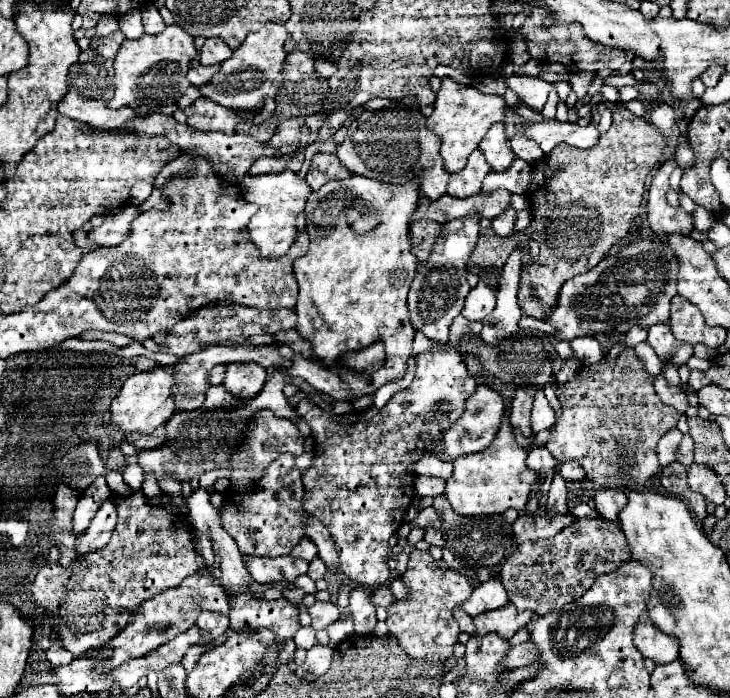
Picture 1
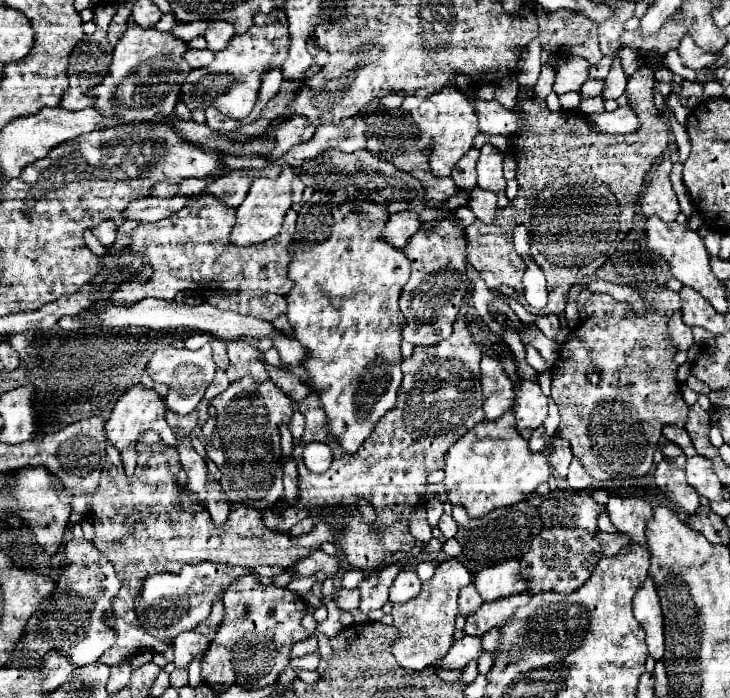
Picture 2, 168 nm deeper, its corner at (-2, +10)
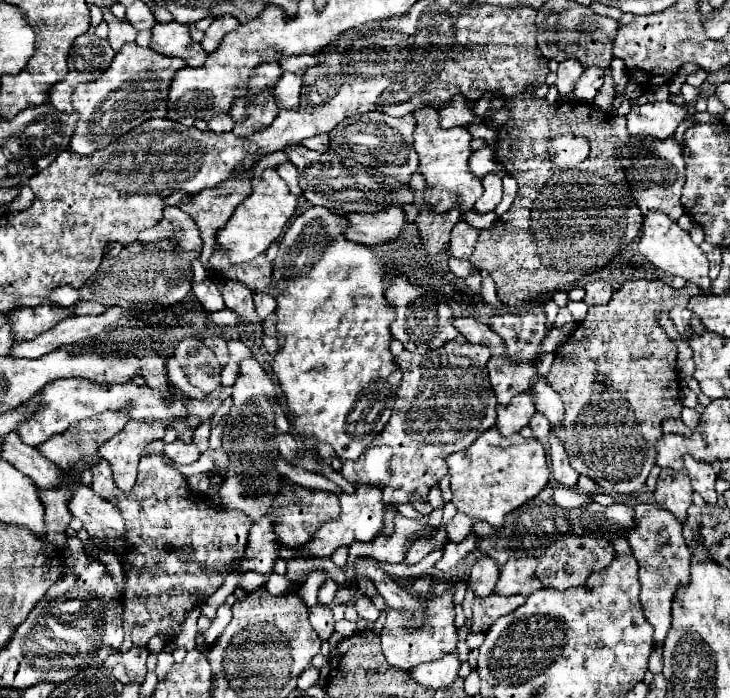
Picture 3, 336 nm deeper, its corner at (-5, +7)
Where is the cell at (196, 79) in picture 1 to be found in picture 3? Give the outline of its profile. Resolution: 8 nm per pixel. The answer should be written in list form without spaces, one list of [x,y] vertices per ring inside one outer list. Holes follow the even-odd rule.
[[[176,20],[172,22],[156,22],[152,28],[152,42],[150,48],[158,54],[164,56],[178,56],[184,58],[190,68],[198,68],[206,60],[206,52],[202,50],[200,44],[192,42],[188,26],[178,24]]]

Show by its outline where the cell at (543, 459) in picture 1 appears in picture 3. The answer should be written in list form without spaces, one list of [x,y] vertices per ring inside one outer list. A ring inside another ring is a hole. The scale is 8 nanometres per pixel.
[[[536,410],[536,414],[530,418],[530,424],[528,424],[530,428],[532,428],[532,434],[534,434],[534,438],[538,438],[538,440],[544,440],[546,436],[548,436],[548,432],[550,432],[550,422],[546,420],[546,416],[542,416],[542,412],[538,412]]]

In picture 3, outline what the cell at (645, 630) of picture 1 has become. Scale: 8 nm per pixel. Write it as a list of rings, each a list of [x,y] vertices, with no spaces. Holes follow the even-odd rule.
[[[636,504],[636,528],[628,534],[632,554],[640,566],[640,602],[644,616],[654,626],[654,642],[662,646],[670,630],[672,620],[672,600],[678,588],[690,582],[690,550],[682,536],[682,524],[666,510],[654,504]]]

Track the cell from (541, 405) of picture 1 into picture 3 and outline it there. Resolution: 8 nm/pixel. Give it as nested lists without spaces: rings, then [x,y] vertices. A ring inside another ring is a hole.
[[[518,394],[518,396],[514,396],[514,400],[510,400],[508,406],[498,404],[496,428],[500,430],[502,436],[512,436],[512,434],[520,432],[524,426],[528,426],[528,420],[532,418],[534,410],[536,408],[532,404],[530,394]]]

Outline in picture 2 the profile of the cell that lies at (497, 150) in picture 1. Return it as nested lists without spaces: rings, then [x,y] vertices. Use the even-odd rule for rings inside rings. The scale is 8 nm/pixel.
[[[485,143],[481,147],[481,157],[477,161],[477,185],[481,189],[495,191],[495,193],[505,191],[503,159],[505,159],[505,155],[491,143]]]

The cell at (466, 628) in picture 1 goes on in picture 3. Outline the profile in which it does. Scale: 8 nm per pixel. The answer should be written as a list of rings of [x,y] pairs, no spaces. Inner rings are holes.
[[[484,556],[472,566],[468,584],[472,586],[472,590],[478,598],[490,596],[494,592],[494,584],[498,582],[498,576],[500,576],[500,566],[492,558]]]

